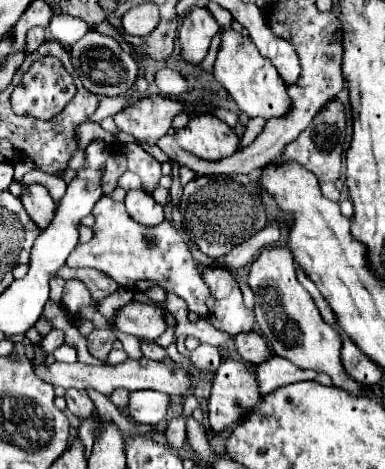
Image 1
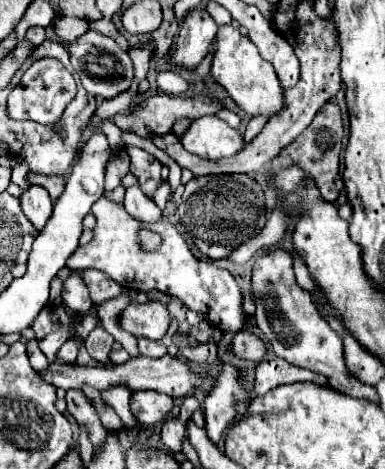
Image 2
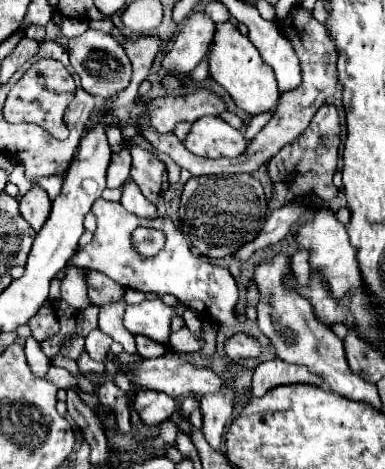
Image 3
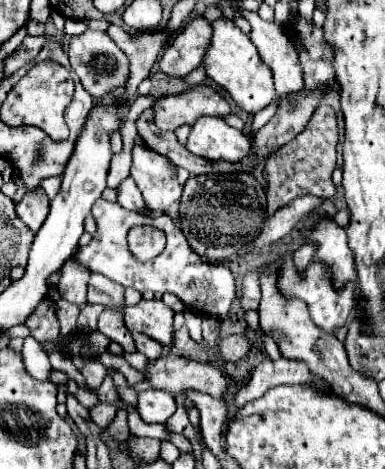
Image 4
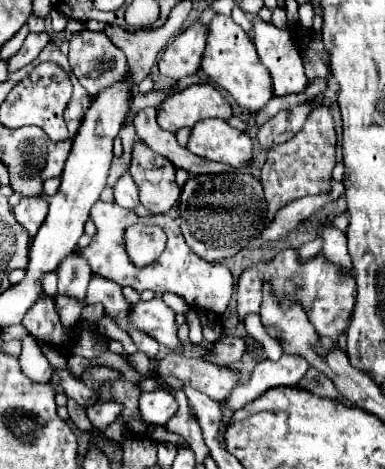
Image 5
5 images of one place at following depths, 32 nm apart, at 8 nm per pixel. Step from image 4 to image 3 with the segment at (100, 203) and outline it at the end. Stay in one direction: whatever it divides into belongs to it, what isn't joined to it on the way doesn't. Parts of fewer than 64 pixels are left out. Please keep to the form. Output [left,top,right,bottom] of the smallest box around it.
[68,198,238,326]

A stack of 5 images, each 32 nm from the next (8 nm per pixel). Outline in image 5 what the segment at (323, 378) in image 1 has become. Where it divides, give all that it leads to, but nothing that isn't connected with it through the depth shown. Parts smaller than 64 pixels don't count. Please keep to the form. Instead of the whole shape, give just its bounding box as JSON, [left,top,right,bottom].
[228,356,308,410]

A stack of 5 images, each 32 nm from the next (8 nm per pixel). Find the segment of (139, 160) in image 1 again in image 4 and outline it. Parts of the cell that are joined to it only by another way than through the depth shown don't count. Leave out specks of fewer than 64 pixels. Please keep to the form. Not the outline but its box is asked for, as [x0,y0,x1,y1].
[130,144,182,212]

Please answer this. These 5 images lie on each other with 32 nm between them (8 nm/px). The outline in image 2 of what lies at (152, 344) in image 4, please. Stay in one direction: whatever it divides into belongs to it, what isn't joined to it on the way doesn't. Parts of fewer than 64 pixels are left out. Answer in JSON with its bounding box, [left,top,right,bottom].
[138,338,166,358]

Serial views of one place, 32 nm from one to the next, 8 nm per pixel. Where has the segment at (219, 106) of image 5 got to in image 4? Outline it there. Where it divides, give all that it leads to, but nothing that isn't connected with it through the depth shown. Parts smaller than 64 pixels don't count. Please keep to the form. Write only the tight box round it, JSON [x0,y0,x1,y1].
[152,86,230,132]

